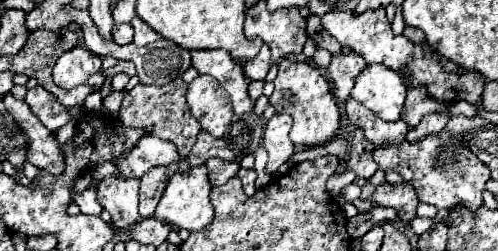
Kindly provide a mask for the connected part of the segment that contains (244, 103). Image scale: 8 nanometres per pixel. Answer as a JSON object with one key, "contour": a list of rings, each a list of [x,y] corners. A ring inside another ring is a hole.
{"contour":[[[190,51],[192,53],[192,65],[200,75],[212,75],[226,87],[234,113],[244,115],[254,111],[254,99],[248,95],[248,81],[244,75],[244,69],[238,61],[234,61],[226,51]]]}

